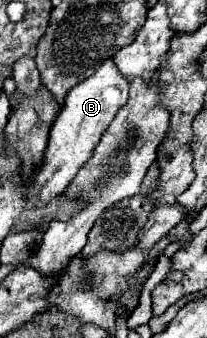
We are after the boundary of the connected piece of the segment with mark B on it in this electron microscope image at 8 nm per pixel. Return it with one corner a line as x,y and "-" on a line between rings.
113,59
103,61
101,67
93,73
93,77
77,83
65,95
65,103
49,135
45,159
35,175
33,197
41,199
53,197
69,185
69,181
77,175
77,169
91,157
97,141
101,139
101,133
109,127
115,113
125,105
127,97
129,97
129,81
125,81
125,77
113,65

